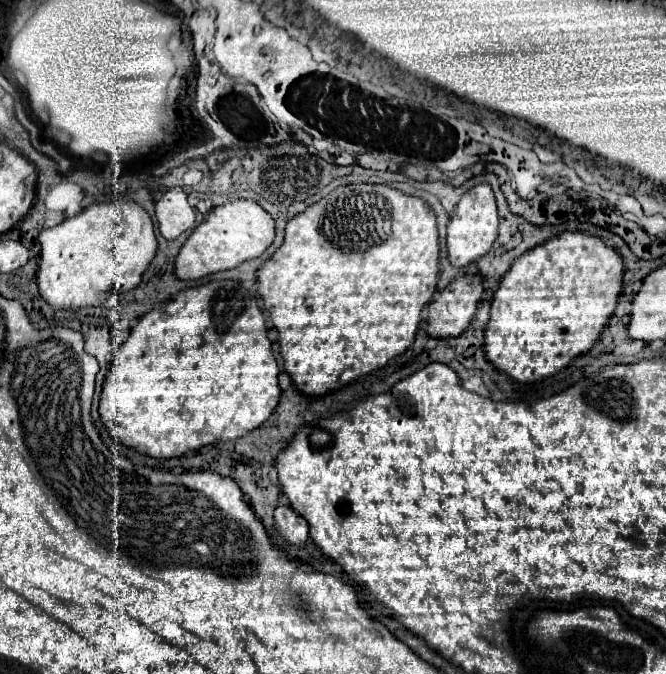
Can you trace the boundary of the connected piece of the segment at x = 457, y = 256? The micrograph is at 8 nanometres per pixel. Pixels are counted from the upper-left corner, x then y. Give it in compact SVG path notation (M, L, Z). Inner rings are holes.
M480 183L472 187L458 203L456 211L448 223L448 261L454 267L464 267L468 263L478 261L486 255L498 235L498 209L494 201L494 193L488 183Z

